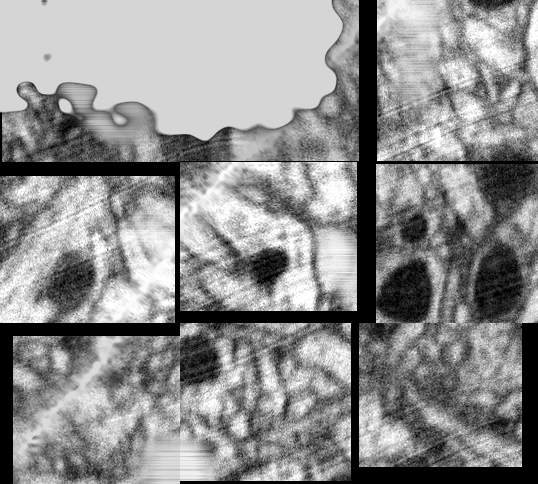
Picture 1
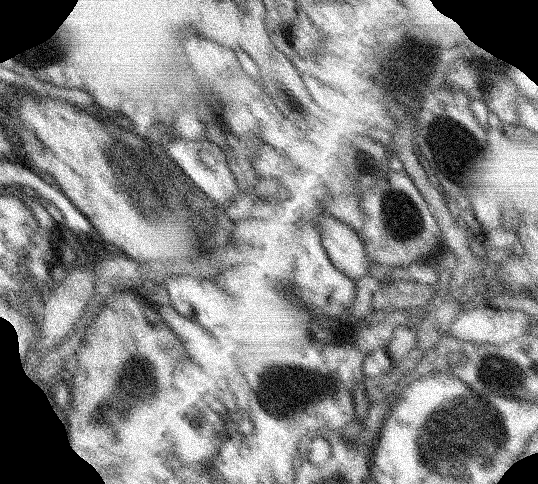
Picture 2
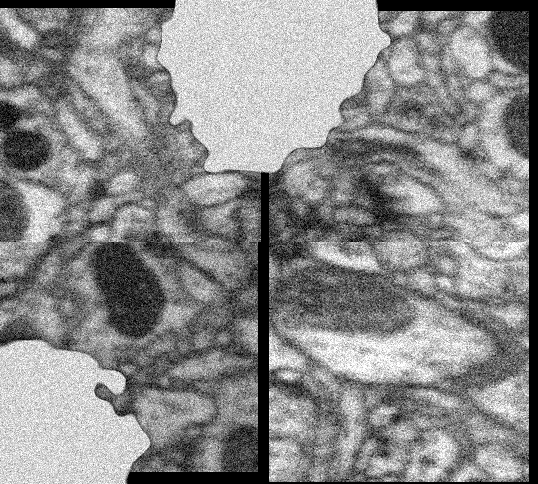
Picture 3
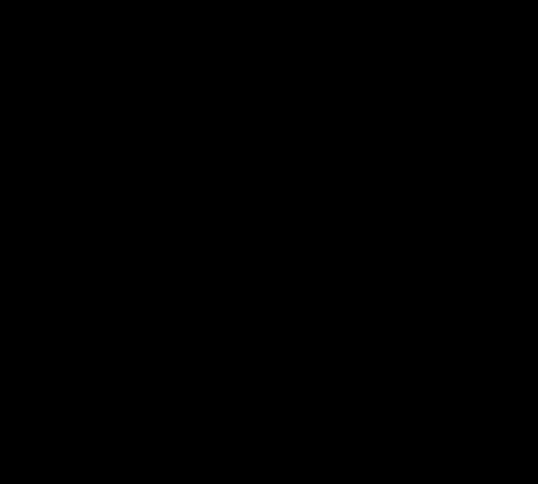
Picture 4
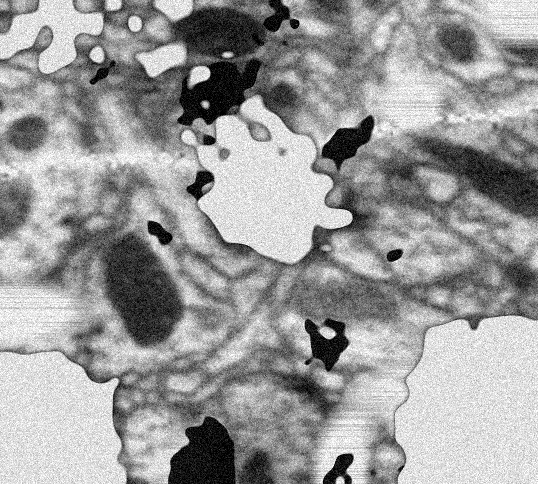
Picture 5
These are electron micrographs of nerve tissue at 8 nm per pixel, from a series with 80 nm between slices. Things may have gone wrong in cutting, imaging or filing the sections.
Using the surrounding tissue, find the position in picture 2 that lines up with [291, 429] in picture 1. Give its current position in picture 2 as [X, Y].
[409, 361]

